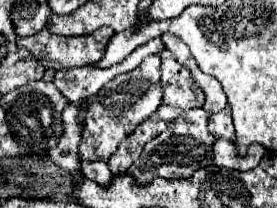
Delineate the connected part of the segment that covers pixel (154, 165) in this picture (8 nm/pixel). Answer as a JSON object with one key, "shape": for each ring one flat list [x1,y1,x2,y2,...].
{"shape":[[203,108,189,110,189,116,183,114,179,116,165,132,155,136,149,144,145,144,141,156,129,166,125,174,135,178,139,184,147,186,151,184,153,178,167,178,167,180,177,180,177,178,191,178,191,174,203,166,211,164,213,158,213,142,215,136,209,134,207,122,211,118,211,112]]}

